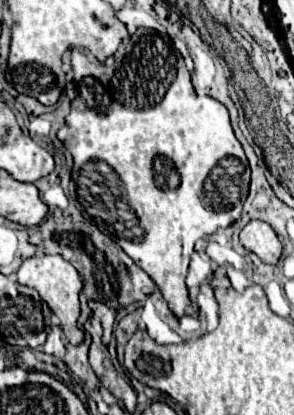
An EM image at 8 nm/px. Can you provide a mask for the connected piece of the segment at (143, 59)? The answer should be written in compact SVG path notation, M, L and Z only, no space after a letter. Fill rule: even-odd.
M152 16L150 20L136 20L136 30L130 34L124 58L118 62L114 58L112 66L92 62L88 54L72 50L72 68L74 76L102 76L106 88L110 90L112 102L108 114L102 114L102 110L96 114L92 108L72 108L72 112L66 116L66 124L58 130L58 138L74 158L72 184L76 188L72 190L72 198L80 204L84 216L112 238L132 236L128 230L122 230L126 234L118 232L116 222L122 222L124 228L136 224L144 228L142 242L117 239L117 244L156 282L170 310L182 318L190 308L184 280L196 240L210 236L220 226L226 228L240 218L246 186L250 184L248 160L232 132L228 110L210 96L198 98L182 54L174 48L166 28ZM158 156L168 158L176 166L180 174L178 188L160 190L156 186L154 160ZM226 158L238 160L230 160L230 166L224 168L222 176L210 176L210 172ZM100 160L118 172L128 194L128 204L134 208L138 220L126 222L116 218L116 214L106 212L104 204L96 206L96 198L78 198L82 194L80 190L86 188L82 186L82 168L86 162L92 164Z

